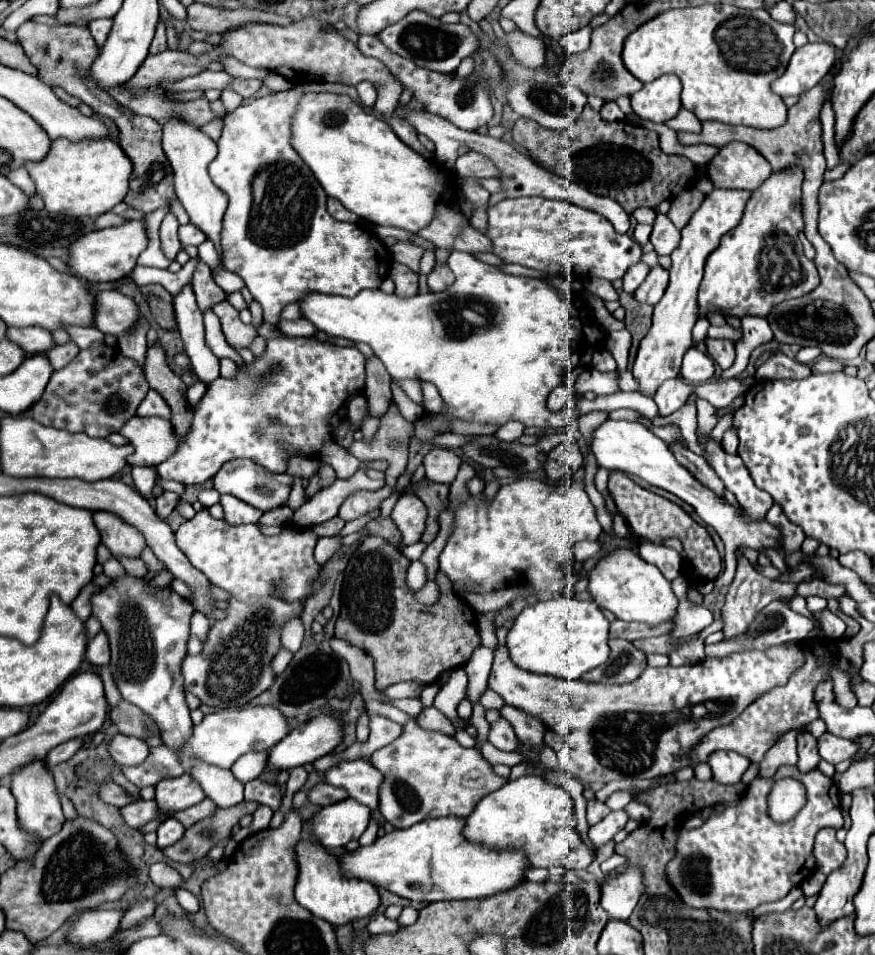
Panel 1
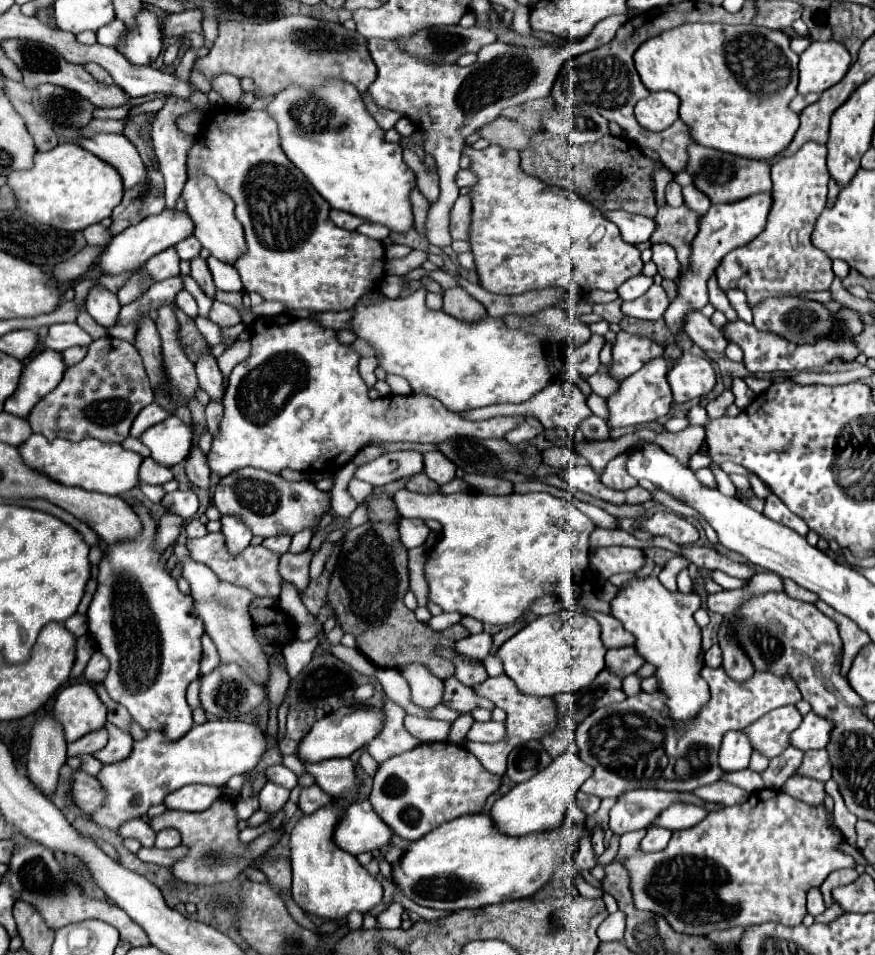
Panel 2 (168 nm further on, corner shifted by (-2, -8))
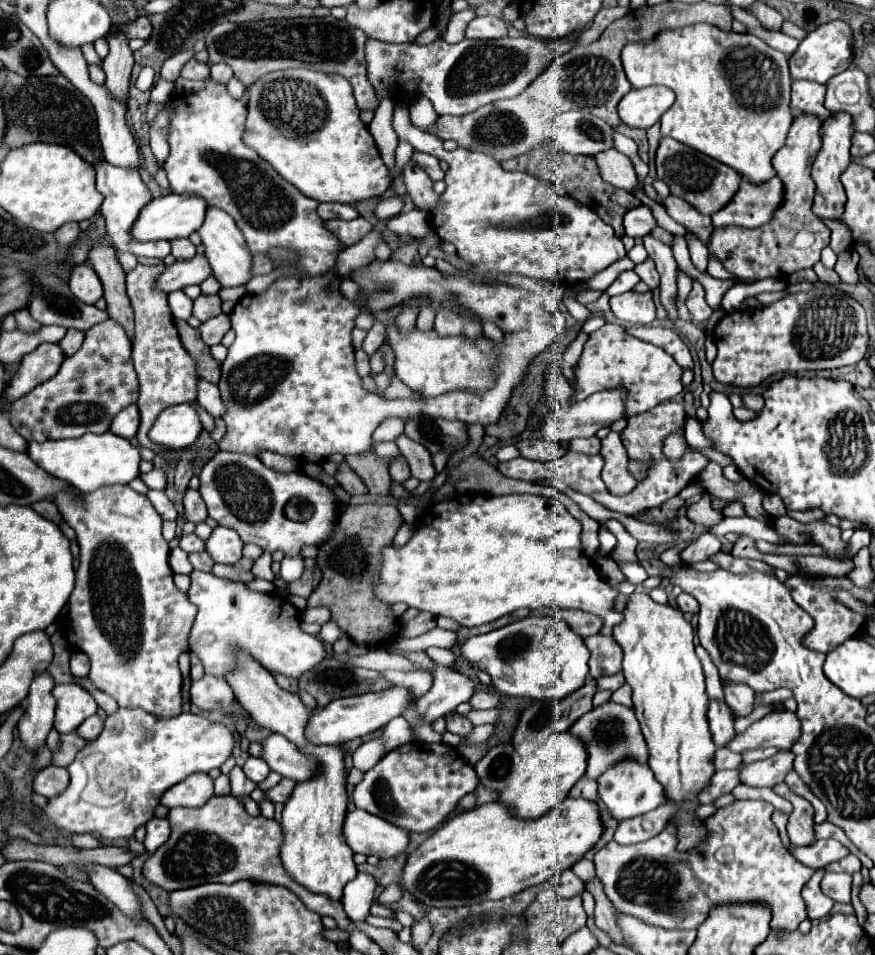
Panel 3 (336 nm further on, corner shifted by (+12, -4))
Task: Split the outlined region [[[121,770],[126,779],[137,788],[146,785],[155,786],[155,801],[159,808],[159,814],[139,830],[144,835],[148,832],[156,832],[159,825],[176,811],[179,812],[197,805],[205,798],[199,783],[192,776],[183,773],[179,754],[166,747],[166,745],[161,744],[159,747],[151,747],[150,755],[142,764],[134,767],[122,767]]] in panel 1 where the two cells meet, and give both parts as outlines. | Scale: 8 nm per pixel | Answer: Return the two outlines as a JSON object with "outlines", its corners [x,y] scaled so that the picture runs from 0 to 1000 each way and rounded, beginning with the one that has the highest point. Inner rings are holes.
{"outlines":[[[[186,779],[173,782],[171,791],[162,800],[139,803],[138,806],[144,816],[157,825],[178,823],[185,816],[205,814],[209,809],[205,790]]],[[[207,809],[205,814],[185,816],[177,823],[177,828],[182,852],[159,869],[165,874],[169,871],[178,871],[182,864],[201,849],[225,843],[234,836],[227,820],[211,809]]]]}

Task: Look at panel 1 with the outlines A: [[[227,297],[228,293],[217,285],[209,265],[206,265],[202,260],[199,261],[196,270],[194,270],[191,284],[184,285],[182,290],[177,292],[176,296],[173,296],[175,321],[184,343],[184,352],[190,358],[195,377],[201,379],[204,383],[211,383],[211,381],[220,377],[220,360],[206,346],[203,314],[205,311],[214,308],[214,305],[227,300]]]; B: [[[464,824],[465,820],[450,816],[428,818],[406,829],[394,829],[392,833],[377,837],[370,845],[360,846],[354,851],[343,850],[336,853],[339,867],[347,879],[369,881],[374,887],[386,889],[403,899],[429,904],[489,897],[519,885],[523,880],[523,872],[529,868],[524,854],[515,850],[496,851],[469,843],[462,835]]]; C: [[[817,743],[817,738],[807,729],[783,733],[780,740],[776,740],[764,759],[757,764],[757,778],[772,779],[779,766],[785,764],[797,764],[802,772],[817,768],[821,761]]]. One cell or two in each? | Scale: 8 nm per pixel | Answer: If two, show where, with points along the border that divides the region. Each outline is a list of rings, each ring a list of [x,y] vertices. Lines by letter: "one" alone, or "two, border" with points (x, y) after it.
A: two, border (191, 284), (196, 306), (203, 313)
B: one
C: two, border (798, 731), (795, 737), (797, 763)

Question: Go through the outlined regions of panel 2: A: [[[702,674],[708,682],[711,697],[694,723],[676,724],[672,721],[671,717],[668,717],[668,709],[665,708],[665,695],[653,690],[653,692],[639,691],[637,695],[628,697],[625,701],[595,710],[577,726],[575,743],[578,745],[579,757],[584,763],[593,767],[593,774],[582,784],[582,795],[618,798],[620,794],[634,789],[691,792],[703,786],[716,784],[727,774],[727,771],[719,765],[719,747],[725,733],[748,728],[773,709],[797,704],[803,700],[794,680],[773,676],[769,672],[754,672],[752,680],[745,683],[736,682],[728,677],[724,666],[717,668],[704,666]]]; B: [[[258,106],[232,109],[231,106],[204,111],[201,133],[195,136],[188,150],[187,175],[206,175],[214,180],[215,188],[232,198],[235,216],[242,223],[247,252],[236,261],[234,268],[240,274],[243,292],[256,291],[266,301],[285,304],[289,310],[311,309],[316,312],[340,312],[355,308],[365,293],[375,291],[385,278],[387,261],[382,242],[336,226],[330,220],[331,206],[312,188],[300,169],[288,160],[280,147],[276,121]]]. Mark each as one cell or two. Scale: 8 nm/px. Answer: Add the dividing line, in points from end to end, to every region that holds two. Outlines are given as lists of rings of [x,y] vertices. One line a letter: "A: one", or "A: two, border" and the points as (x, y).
A: one
B: one

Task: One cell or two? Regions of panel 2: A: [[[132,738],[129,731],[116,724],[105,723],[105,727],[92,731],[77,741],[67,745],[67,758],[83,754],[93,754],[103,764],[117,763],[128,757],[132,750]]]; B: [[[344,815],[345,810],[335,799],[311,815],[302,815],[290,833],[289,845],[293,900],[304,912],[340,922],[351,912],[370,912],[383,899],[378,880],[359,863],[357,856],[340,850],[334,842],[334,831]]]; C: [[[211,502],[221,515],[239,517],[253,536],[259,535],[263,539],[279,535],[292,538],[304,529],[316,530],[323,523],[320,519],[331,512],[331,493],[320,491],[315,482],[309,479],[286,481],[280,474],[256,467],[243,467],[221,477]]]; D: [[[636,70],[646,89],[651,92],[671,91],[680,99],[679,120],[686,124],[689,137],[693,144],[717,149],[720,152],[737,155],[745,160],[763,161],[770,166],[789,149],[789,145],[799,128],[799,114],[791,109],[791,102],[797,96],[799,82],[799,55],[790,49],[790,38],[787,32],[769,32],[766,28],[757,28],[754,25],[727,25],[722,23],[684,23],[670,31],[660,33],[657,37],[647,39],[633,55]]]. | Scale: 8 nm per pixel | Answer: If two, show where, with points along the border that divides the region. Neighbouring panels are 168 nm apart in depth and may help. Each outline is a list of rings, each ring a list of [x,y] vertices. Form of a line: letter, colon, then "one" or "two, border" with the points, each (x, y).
A: two, border (104, 728), (108, 733), (107, 741), (101, 748), (92, 753)
B: one
C: one
D: one

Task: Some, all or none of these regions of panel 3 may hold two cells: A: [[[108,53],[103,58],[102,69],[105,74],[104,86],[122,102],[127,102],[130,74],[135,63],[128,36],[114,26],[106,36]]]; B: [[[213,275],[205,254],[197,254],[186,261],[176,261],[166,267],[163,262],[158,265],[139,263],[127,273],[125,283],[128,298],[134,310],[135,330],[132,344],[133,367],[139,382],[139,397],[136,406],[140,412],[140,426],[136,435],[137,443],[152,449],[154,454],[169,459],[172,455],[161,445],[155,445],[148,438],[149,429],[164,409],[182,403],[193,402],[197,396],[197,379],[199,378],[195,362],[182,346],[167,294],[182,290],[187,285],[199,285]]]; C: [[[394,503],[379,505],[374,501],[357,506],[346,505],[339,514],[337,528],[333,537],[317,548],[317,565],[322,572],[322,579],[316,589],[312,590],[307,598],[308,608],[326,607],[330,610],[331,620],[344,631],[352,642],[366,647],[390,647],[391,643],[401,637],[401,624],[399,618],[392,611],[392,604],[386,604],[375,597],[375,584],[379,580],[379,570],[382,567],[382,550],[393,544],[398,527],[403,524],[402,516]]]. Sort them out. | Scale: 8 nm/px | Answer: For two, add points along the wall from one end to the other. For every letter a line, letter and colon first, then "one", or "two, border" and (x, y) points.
A: one
B: two, border (165, 266), (154, 281), (153, 286), (166, 294)
C: one

